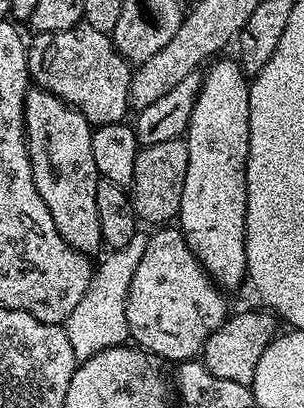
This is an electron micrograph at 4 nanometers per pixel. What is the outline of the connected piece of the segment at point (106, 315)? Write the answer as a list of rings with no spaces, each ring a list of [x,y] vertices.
[[[139,231],[124,247],[109,250],[102,262],[97,262],[94,277],[90,280],[88,291],[84,291],[84,299],[76,303],[72,315],[64,323],[68,343],[72,343],[72,351],[79,362],[87,361],[92,355],[104,351],[108,347],[127,344],[130,336],[126,304],[128,303],[128,287],[132,287],[132,275],[136,275],[136,266],[144,255],[147,234]]]

